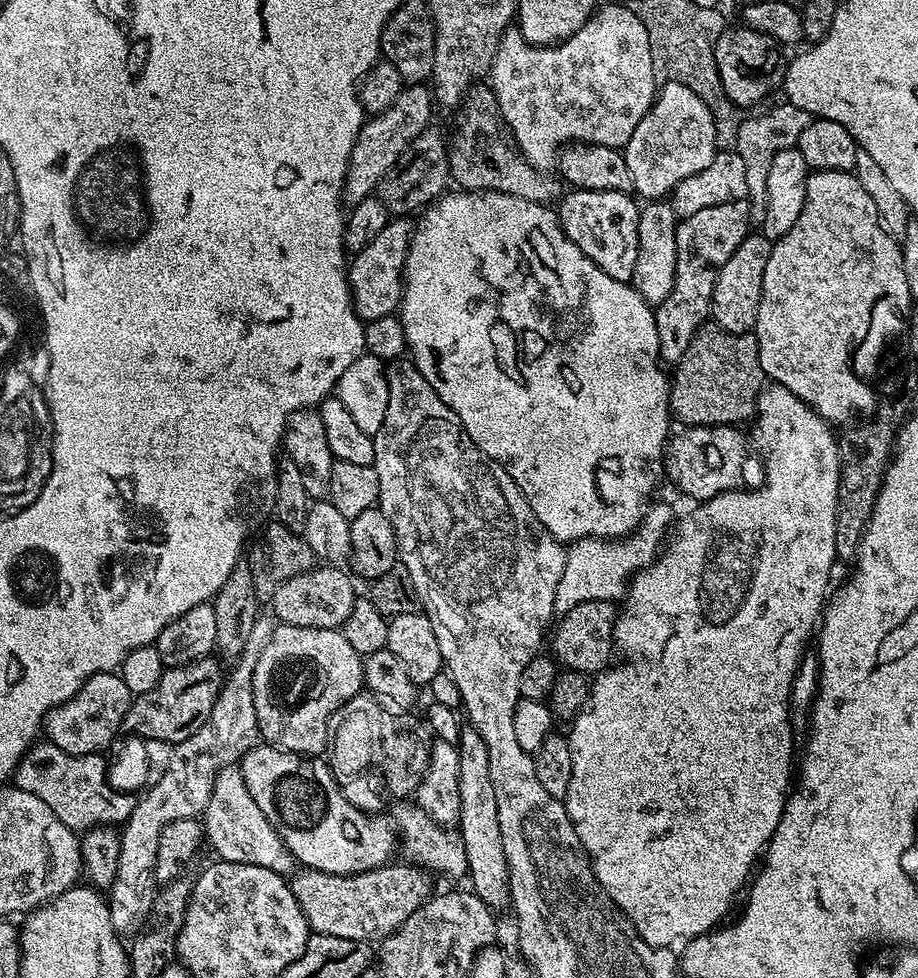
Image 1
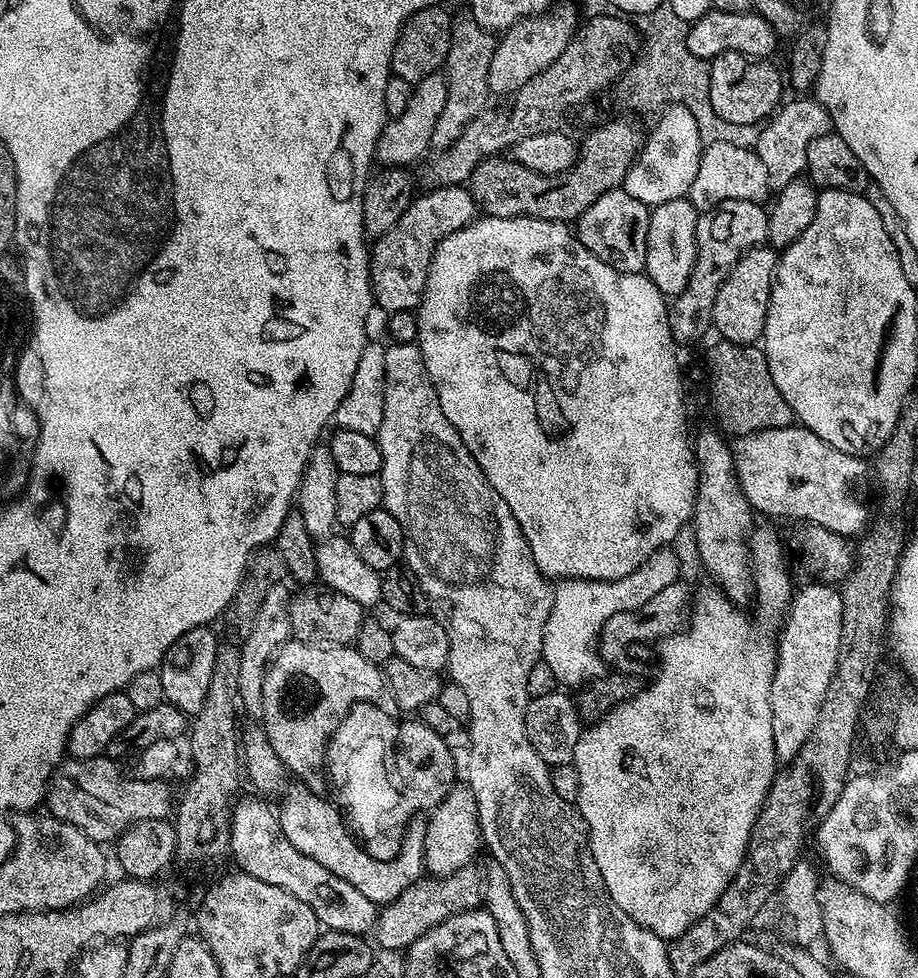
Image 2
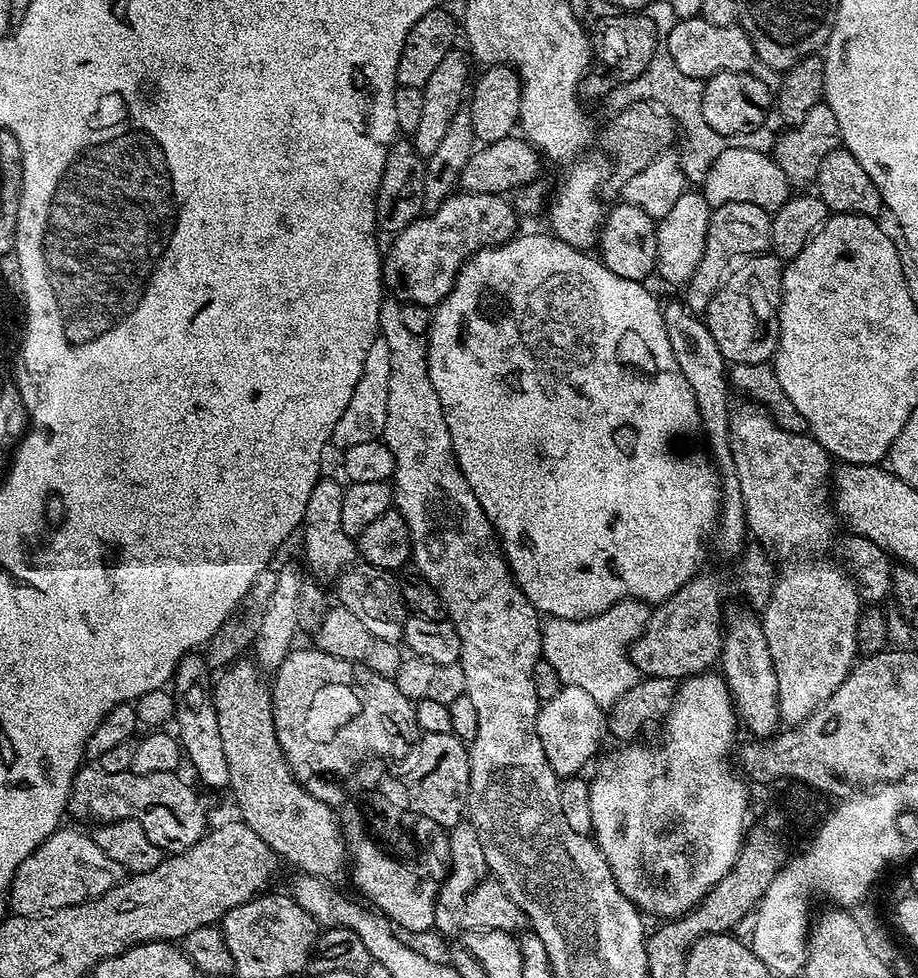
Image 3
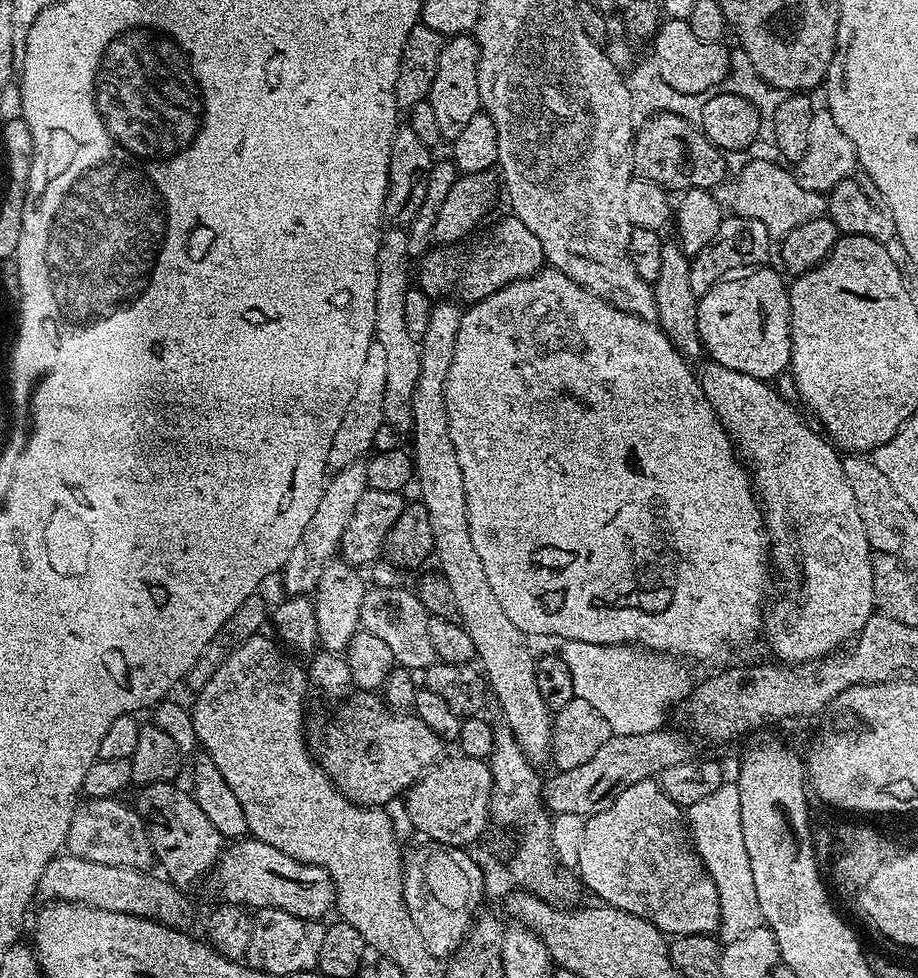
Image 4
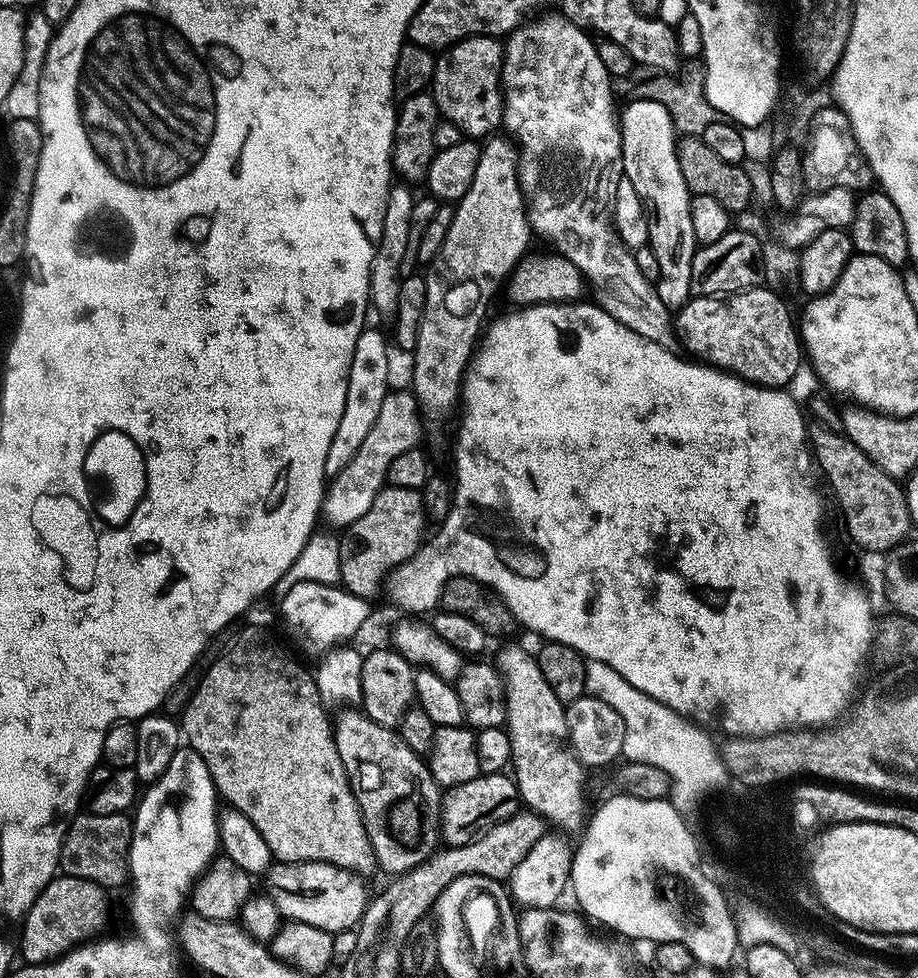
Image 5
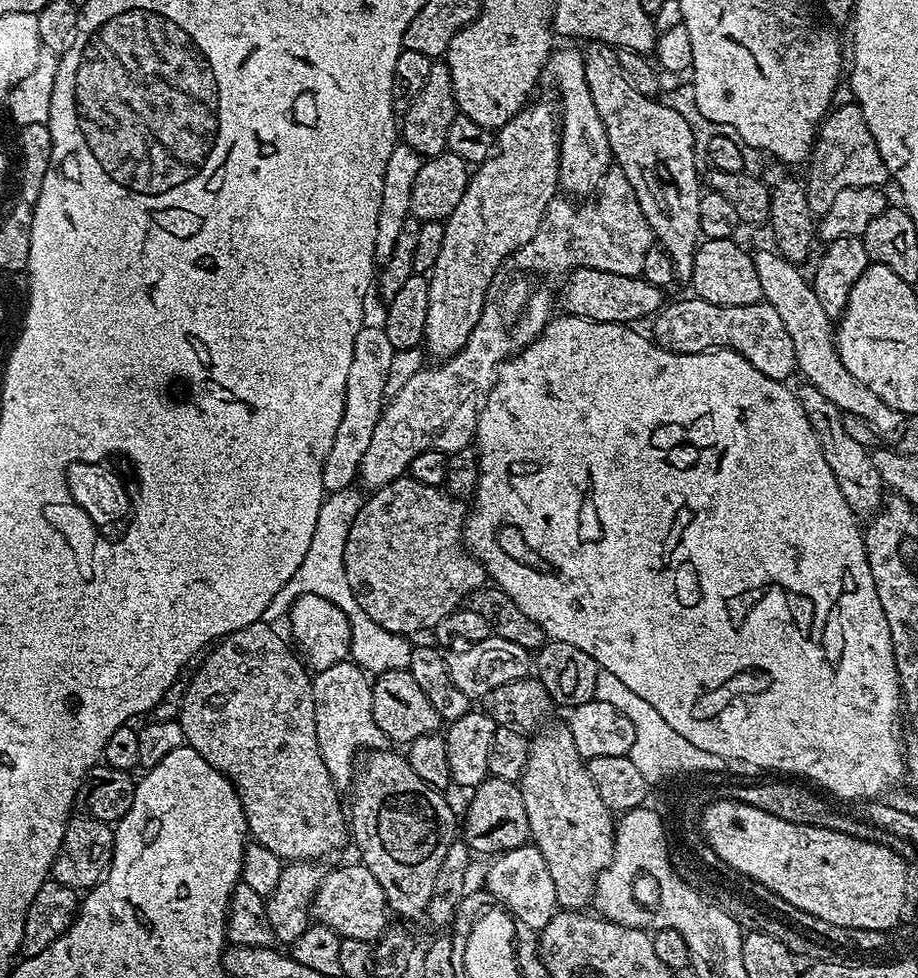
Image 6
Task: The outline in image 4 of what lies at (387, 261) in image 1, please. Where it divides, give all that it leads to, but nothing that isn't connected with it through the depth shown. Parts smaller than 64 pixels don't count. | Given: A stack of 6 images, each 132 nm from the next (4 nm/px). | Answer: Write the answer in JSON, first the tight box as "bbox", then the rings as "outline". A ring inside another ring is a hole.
{"bbox":[418,214,545,302],"outline":[[[505,214],[492,228],[492,240],[484,240],[473,252],[456,252],[452,246],[436,246],[419,261],[418,287],[433,298],[455,298],[475,302],[494,294],[500,288],[524,280],[545,267],[542,242],[511,214]]]}

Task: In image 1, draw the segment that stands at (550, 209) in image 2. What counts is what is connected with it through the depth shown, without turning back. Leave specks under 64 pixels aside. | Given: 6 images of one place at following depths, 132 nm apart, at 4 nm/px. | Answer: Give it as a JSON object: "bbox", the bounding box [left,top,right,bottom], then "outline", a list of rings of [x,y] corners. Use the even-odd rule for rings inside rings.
{"bbox":[448,86,562,205],"outline":[[[473,86],[469,89],[458,108],[460,117],[456,120],[456,133],[451,133],[448,140],[448,175],[456,180],[461,189],[466,192],[501,192],[510,194],[514,198],[526,198],[530,202],[551,205],[559,201],[562,196],[562,184],[555,175],[533,166],[533,164],[519,152],[515,143],[506,135],[505,125],[500,119],[500,107],[496,95],[491,87]]]}

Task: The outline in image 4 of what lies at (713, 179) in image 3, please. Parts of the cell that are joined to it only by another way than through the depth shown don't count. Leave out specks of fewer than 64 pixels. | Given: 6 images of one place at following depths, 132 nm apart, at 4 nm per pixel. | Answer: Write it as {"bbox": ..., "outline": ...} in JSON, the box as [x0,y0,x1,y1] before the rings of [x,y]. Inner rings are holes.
{"bbox":[731,160,825,238],"outline":[[[755,160],[739,169],[738,175],[740,177],[736,180],[736,189],[732,192],[731,211],[735,215],[762,222],[769,237],[782,238],[790,234],[794,226],[800,226],[802,222],[812,220],[816,216],[825,215],[825,197],[819,192],[798,186],[795,175],[783,163],[776,160]]]}

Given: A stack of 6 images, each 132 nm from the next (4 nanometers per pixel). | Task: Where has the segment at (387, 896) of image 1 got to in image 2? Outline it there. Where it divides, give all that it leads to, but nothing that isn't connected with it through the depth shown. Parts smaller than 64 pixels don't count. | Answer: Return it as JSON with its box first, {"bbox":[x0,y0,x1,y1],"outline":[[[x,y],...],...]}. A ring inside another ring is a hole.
{"bbox":[374,863,484,952],"outline":[[[475,863],[462,866],[462,870],[454,870],[454,874],[439,878],[421,878],[410,885],[401,896],[383,905],[376,913],[374,933],[375,943],[396,952],[406,950],[426,930],[438,926],[446,918],[459,912],[471,912],[481,907],[484,899],[484,874]]]}

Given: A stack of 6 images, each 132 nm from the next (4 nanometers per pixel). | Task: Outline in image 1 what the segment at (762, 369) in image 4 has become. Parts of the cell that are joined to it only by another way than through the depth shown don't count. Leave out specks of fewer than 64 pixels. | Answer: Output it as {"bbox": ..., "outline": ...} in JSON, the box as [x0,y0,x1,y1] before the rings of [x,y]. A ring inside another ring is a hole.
{"bbox":[711,234,773,334],"outline":[[[750,234],[742,238],[738,250],[726,258],[726,266],[716,279],[714,294],[712,295],[711,319],[722,330],[742,334],[752,332],[758,318],[758,306],[762,302],[762,274],[766,274],[766,262],[770,262],[773,241],[764,237],[763,234]]]}

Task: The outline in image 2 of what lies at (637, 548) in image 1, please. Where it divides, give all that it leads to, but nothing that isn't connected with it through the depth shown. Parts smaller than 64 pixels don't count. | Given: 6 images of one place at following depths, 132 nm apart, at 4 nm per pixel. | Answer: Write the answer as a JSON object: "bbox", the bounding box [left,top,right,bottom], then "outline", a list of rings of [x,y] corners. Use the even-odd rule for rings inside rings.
{"bbox":[540,547,680,690],"outline":[[[675,547],[658,549],[642,566],[638,566],[626,578],[617,580],[573,580],[564,578],[555,585],[550,606],[550,618],[546,618],[546,630],[542,634],[540,660],[554,673],[557,685],[568,690],[579,689],[581,684],[605,675],[606,665],[598,648],[600,632],[614,614],[637,612],[650,598],[655,598],[666,586],[677,583],[680,576],[680,560]]]}

